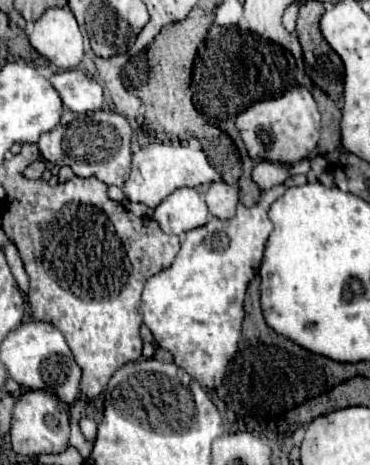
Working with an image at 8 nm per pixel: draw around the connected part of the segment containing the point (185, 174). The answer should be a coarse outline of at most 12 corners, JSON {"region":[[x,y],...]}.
{"region":[[148,144],[122,192],[156,208],[184,186],[222,180],[202,150]]}

